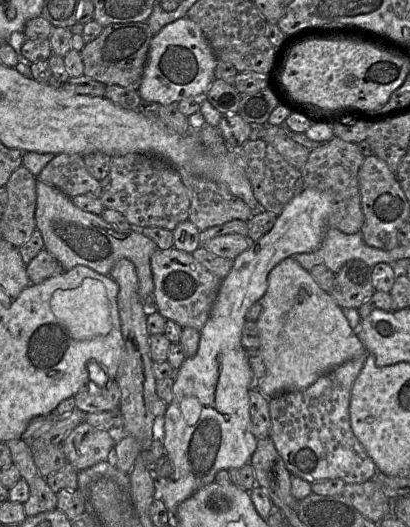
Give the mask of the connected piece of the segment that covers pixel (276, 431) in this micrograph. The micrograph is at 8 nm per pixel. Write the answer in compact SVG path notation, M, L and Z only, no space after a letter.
M369 352L344 362L321 376L308 388L278 394L269 399L270 438L286 468L309 483L321 479L342 479L346 484L361 484L378 472L350 427L351 389Z

